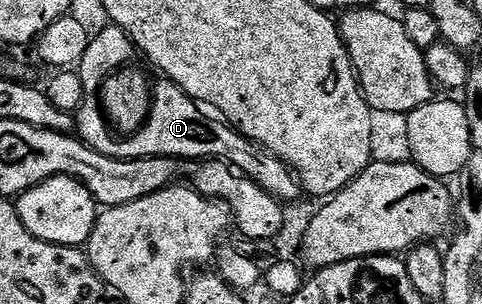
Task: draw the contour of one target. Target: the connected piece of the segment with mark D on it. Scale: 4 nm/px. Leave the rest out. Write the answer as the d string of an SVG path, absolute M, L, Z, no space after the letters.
M107 24L100 34L91 39L85 56L78 64L77 73L85 88L81 108L77 111L77 134L88 146L110 158L195 158L194 160L218 160L234 166L236 171L254 179L267 192L284 204L290 204L301 194L298 177L291 167L285 165L253 140L246 138L240 130L219 116L212 116L200 103L191 98L179 85L170 80L159 80L153 86L151 110L147 120L134 134L120 136L103 113L100 90L103 82L112 73L130 63L137 51L130 36L114 24Z

